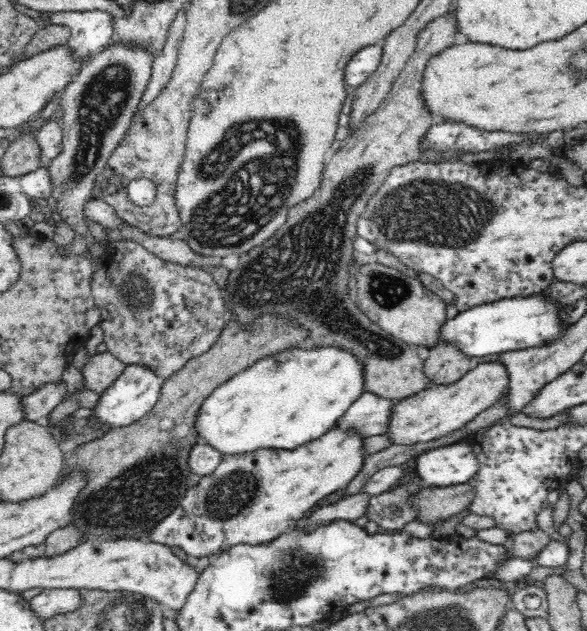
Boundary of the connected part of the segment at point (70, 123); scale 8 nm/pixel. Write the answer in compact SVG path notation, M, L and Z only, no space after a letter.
M111 46L92 56L84 66L83 72L70 82L63 90L59 100L59 117L63 124L63 149L60 154L51 158L45 169L52 182L52 199L56 200L57 218L68 223L75 234L85 237L88 233L83 208L89 202L94 190L98 174L102 174L107 164L107 158L120 144L127 134L134 109L150 80L150 68L154 62L152 55L146 51L132 51L127 46Z

